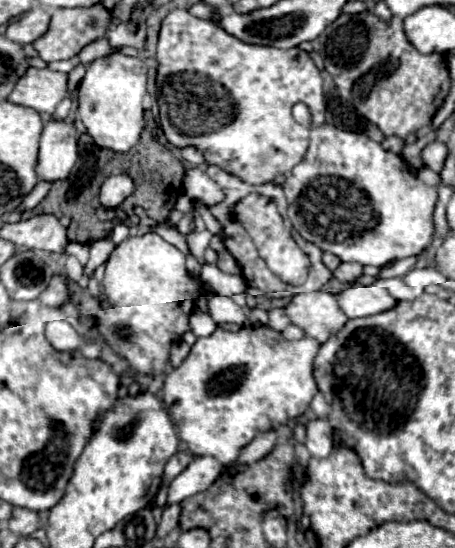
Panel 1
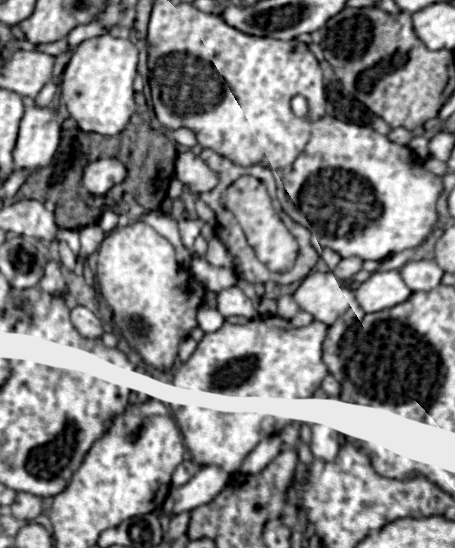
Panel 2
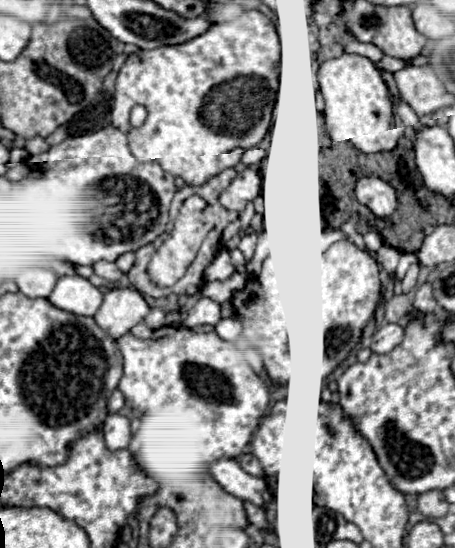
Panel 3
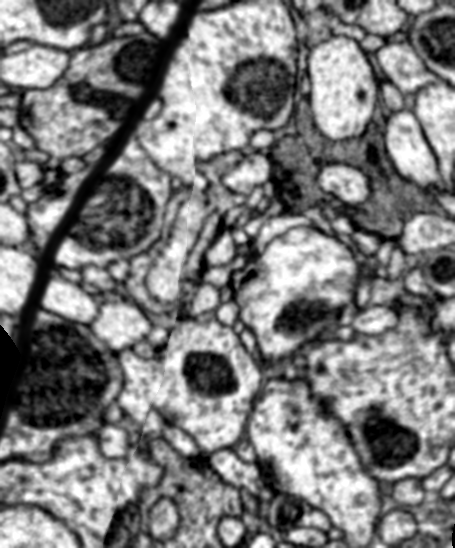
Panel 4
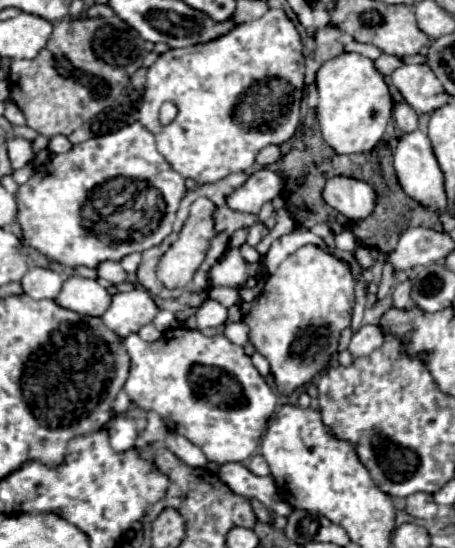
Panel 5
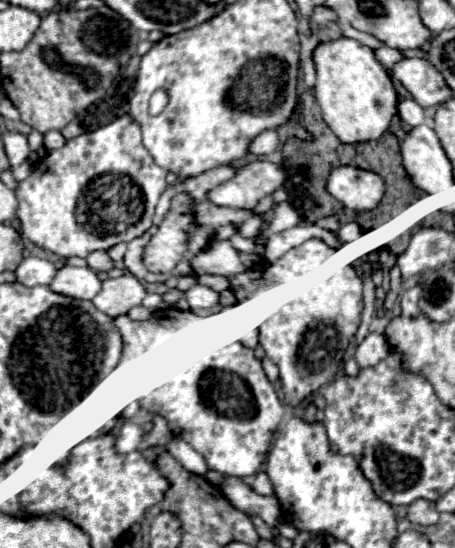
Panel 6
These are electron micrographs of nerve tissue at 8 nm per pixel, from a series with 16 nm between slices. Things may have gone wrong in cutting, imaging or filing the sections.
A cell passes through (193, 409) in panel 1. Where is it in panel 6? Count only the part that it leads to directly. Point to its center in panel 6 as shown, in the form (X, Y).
(214, 394)

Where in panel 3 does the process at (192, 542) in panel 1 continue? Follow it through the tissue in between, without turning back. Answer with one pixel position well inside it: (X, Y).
(235, 543)

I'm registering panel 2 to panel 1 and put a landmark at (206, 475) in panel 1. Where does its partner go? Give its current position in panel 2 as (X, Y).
(211, 486)

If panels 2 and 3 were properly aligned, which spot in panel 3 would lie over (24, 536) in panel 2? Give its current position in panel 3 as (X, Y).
(434, 533)

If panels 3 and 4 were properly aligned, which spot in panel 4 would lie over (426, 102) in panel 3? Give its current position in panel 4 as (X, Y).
(409, 79)

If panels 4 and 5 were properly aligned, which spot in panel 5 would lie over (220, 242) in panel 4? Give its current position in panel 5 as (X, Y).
(229, 261)

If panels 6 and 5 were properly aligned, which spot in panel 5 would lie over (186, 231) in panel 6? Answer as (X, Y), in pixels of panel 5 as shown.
(205, 239)

